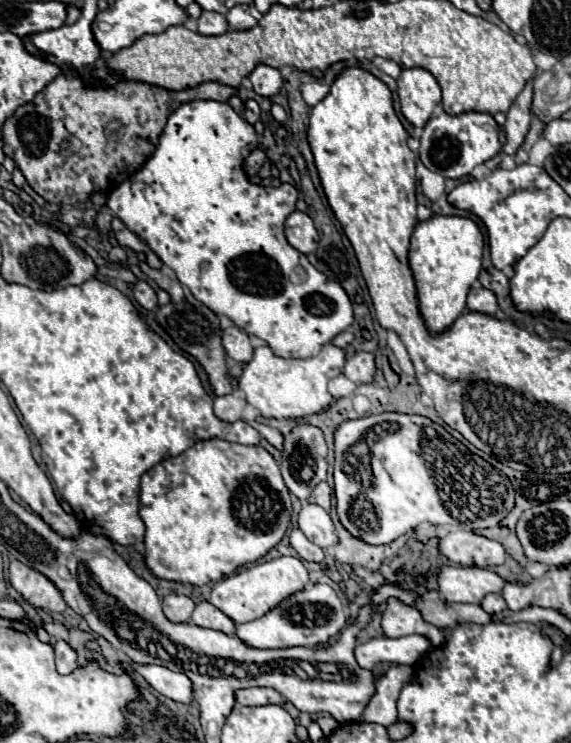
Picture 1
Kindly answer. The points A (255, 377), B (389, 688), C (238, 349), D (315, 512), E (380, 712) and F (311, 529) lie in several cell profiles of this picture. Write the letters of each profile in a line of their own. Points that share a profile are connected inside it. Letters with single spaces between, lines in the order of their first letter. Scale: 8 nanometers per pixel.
A
B E
C
D F

